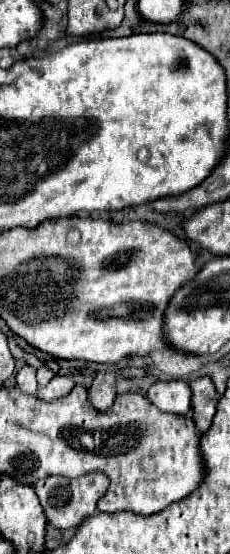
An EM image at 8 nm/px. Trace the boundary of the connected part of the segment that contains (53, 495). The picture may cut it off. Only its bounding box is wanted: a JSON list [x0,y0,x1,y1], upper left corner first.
[33,473,109,529]

